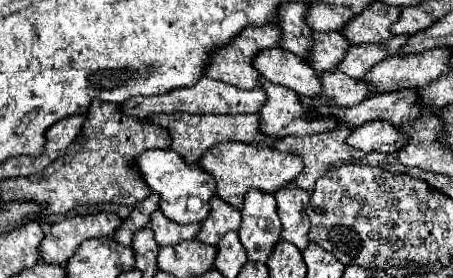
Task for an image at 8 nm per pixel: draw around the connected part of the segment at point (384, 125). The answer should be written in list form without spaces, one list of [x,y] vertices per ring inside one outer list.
[[[385,120],[367,122],[359,128],[355,128],[349,136],[349,144],[353,148],[365,150],[365,152],[375,150],[375,152],[397,154],[407,142],[409,142],[409,136]]]

